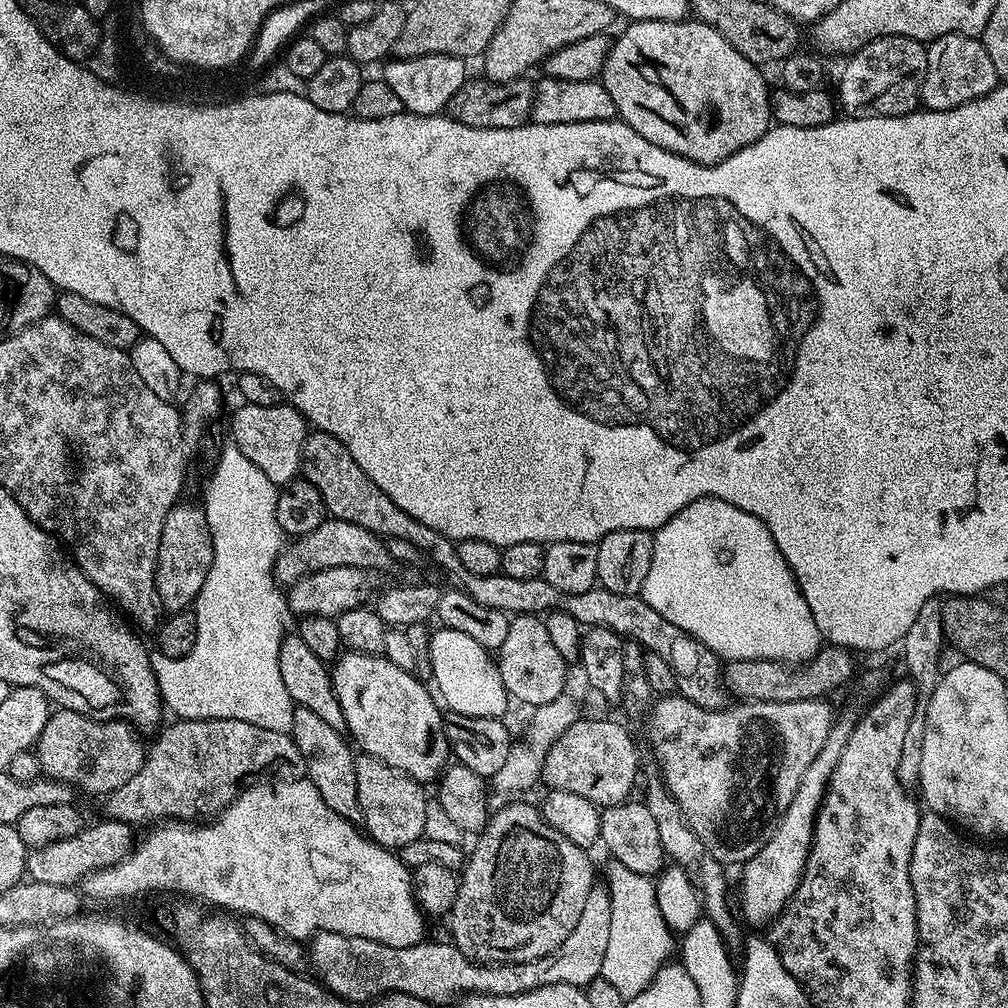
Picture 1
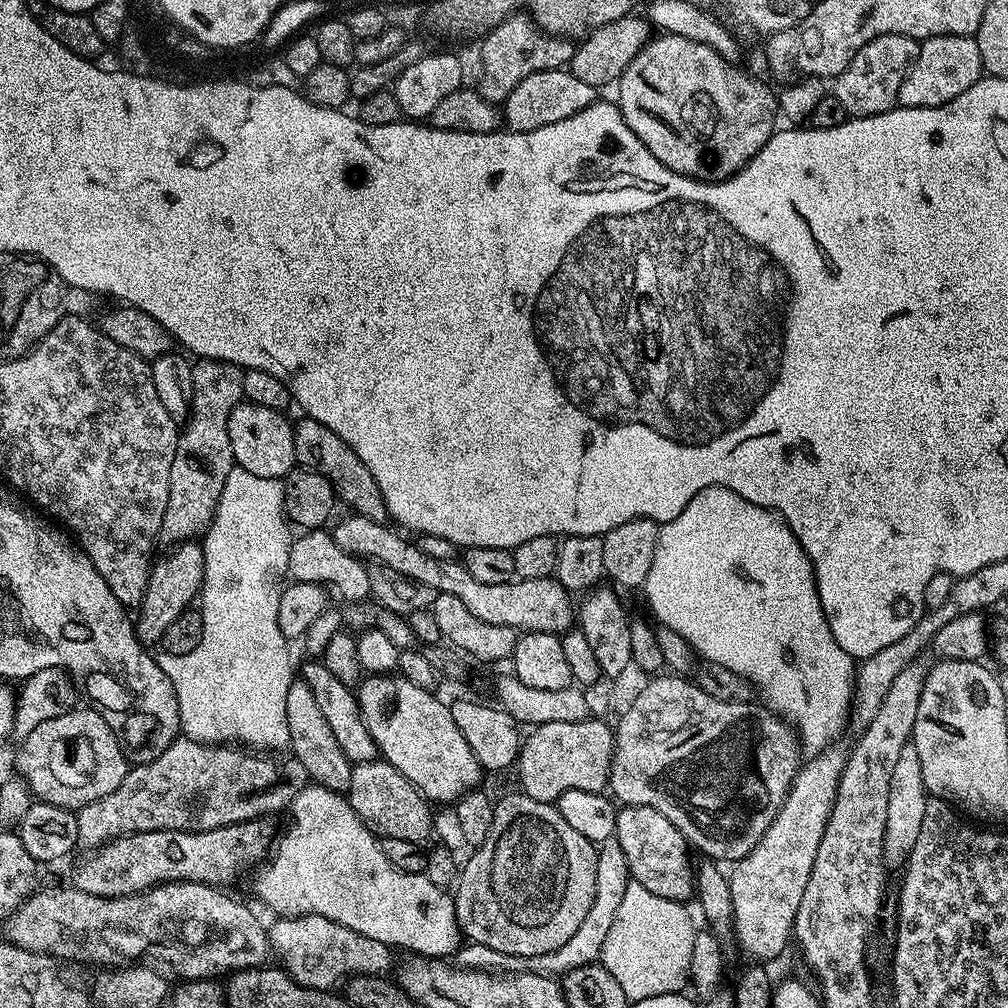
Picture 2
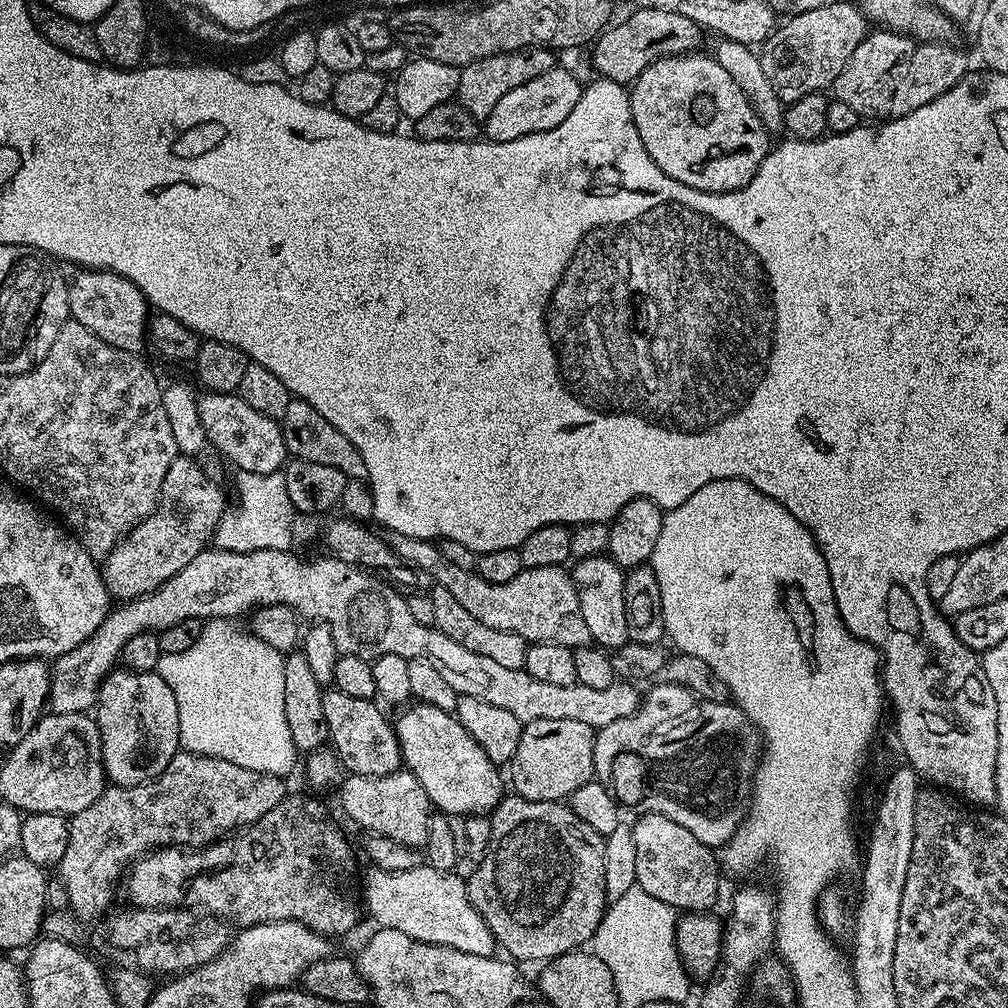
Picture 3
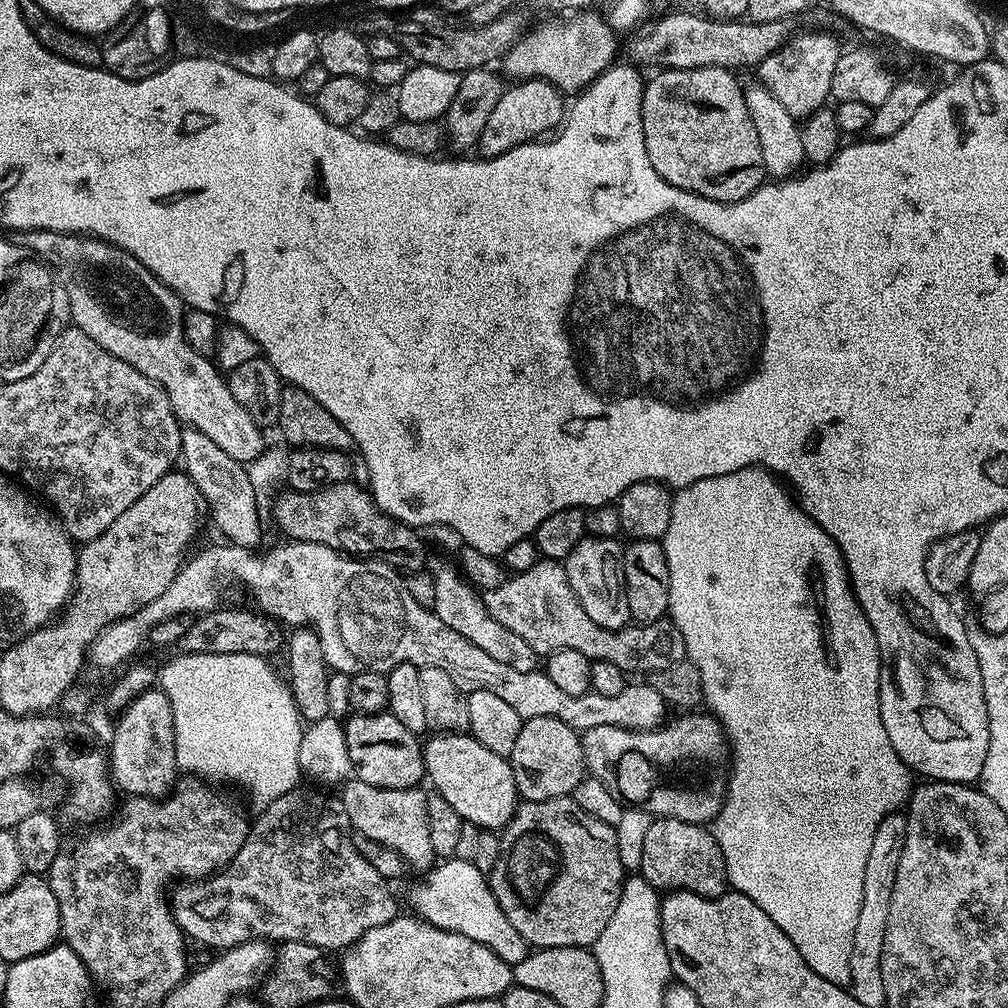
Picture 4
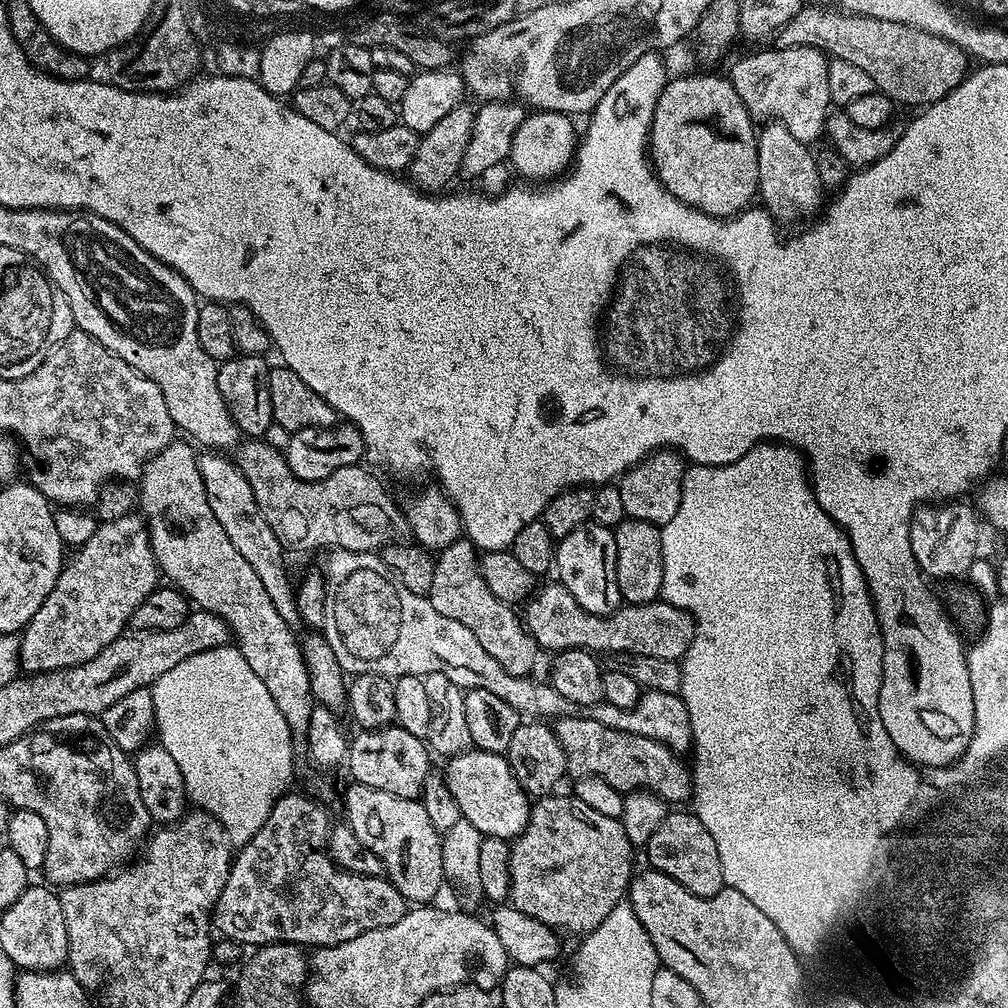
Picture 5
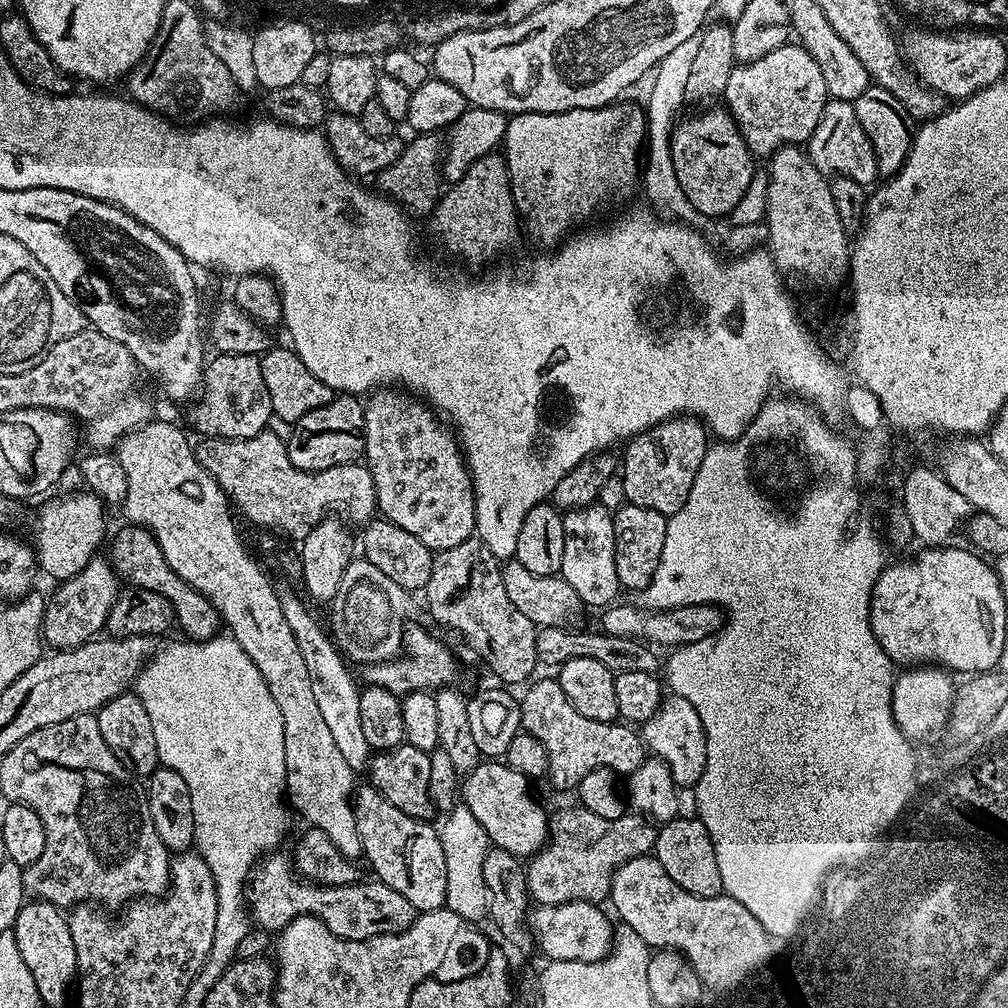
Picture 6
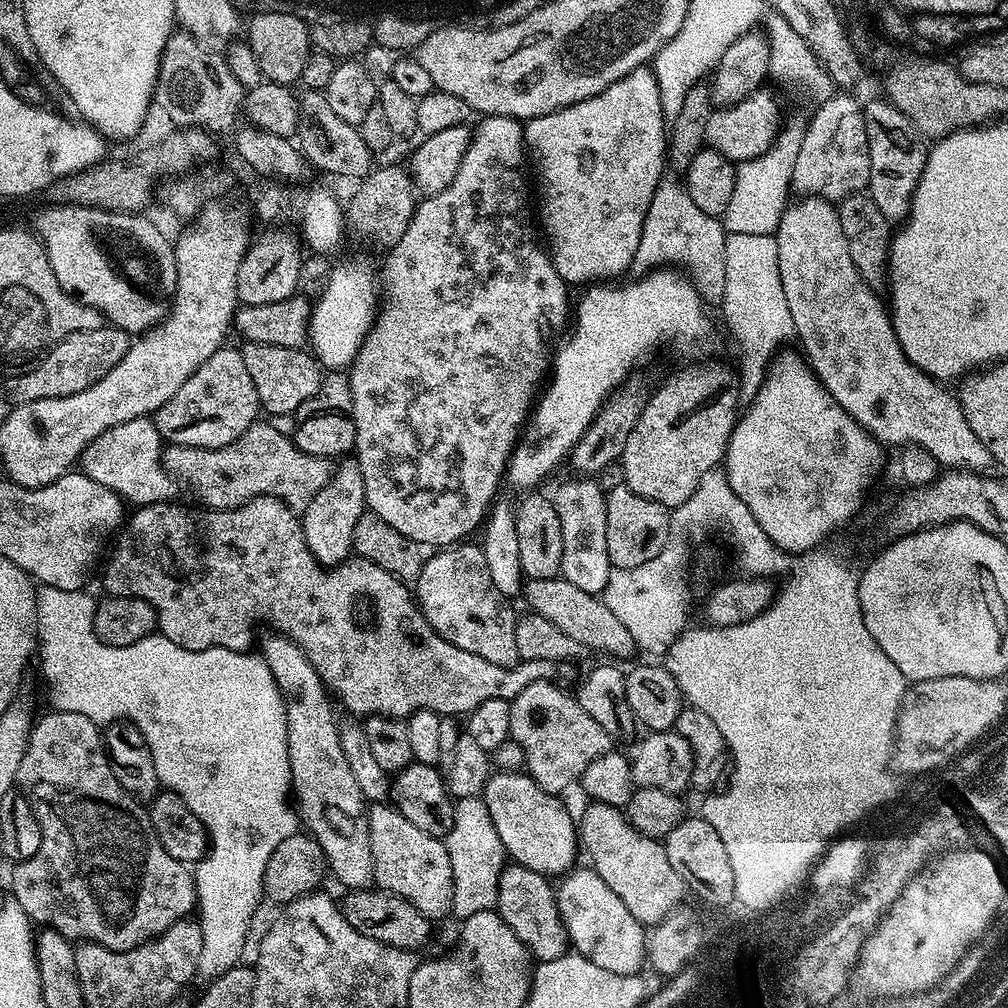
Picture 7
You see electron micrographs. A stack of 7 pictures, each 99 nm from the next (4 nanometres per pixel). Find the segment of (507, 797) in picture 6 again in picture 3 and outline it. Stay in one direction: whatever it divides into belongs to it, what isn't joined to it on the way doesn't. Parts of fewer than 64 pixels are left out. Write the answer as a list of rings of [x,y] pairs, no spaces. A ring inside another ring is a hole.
[[[419,702],[405,707],[401,712],[404,713],[400,717],[395,717],[394,727],[400,739],[404,764],[407,771],[422,782],[422,790],[426,790],[433,809],[449,817],[465,818],[495,810],[506,795],[505,777],[504,780],[500,777],[501,769],[486,758],[486,750],[470,738],[462,722],[458,722],[453,713],[438,710],[438,706]]]

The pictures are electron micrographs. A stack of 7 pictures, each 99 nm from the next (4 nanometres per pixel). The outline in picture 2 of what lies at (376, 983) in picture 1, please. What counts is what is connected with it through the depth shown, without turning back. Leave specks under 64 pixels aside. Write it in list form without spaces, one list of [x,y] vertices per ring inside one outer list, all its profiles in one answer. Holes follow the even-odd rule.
[[[613,838],[603,840],[597,847],[598,875],[594,881],[594,906],[590,906],[590,914],[582,921],[582,926],[574,933],[574,938],[566,942],[558,950],[550,950],[550,954],[541,956],[511,956],[502,954],[502,950],[490,950],[490,946],[465,943],[454,953],[454,960],[461,968],[476,968],[479,972],[494,972],[497,974],[511,974],[513,972],[533,972],[539,976],[560,978],[565,973],[587,964],[594,964],[600,960],[602,946],[606,946],[606,937],[610,934],[610,926],[614,926],[614,914],[618,914],[618,906],[622,897],[626,895],[626,886],[630,882],[626,854],[622,854],[622,846]],[[285,916],[275,921],[276,925],[271,925],[268,928],[268,937],[272,943],[272,955],[282,965],[282,968],[287,972],[290,979],[294,982],[301,984],[302,987],[312,987],[320,989],[335,989],[335,984],[343,985],[345,982],[352,979],[354,976],[382,976],[391,973],[392,968],[392,956],[394,956],[393,949],[389,948],[388,945],[378,942],[374,938],[366,938],[366,934],[358,934],[354,930],[350,930],[346,926],[342,926],[338,922],[330,922],[330,918],[322,918],[321,916]]]

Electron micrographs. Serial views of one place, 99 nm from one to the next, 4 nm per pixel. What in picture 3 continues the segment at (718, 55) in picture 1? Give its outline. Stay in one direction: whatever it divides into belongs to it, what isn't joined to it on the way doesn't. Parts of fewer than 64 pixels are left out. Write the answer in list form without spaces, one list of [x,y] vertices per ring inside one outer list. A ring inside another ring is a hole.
[[[700,55],[667,56],[642,70],[630,88],[634,126],[638,126],[646,154],[670,178],[703,192],[733,192],[745,188],[767,158],[770,133],[750,106],[746,94],[738,90],[734,78],[711,55]]]

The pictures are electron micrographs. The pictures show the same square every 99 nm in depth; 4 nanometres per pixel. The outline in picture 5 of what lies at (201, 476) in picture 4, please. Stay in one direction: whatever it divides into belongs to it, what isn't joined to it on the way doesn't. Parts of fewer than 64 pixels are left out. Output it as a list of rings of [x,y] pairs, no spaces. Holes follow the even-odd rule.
[[[208,450],[199,457],[202,482],[206,486],[206,498],[210,498],[210,510],[214,510],[214,518],[226,530],[230,542],[234,542],[234,550],[250,562],[254,574],[270,594],[270,602],[274,602],[274,610],[278,611],[282,620],[291,625],[301,621],[300,611],[296,605],[296,588],[294,580],[288,577],[288,564],[284,561],[286,549],[278,542],[274,530],[270,530],[270,522],[262,514],[258,502],[254,498],[254,490],[250,490],[250,482],[246,482],[246,474],[237,466],[235,459],[226,457],[216,450]]]

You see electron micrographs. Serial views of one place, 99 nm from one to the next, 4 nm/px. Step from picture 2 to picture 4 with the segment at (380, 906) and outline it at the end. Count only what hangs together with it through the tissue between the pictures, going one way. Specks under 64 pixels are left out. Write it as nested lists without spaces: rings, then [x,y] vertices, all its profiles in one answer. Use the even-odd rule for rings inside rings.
[[[448,858],[437,863],[431,870],[425,871],[423,876],[424,880],[418,881],[408,892],[408,900],[412,903],[413,908],[411,911],[419,919],[438,926],[442,930],[450,930],[454,934],[474,938],[474,942],[482,942],[482,946],[494,950],[494,954],[498,954],[498,958],[502,958],[508,964],[518,964],[528,956],[530,945],[526,942],[526,938],[522,938],[522,934],[518,934],[518,930],[514,930],[514,926],[510,926],[510,918],[506,918],[506,914],[502,914],[502,906],[498,906],[498,898],[494,898],[489,877],[480,872],[478,866],[471,860]]]

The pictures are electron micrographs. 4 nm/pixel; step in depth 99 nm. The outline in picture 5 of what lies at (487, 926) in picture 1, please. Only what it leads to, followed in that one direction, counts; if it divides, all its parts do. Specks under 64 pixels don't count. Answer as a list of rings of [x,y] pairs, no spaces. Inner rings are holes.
[[[549,794],[539,797],[531,805],[528,824],[511,841],[508,850],[508,900],[522,914],[555,928],[561,933],[587,934],[597,928],[625,899],[632,882],[632,852],[634,846],[626,838],[626,830],[619,820],[606,818],[598,810],[590,810],[575,794]]]

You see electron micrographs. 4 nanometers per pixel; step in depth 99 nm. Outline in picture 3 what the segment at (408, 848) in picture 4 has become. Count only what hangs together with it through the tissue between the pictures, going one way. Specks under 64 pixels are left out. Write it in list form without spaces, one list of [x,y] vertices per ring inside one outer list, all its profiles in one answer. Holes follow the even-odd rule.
[[[401,770],[385,776],[354,776],[343,777],[339,785],[340,800],[344,803],[344,812],[356,824],[369,828],[369,833],[392,838],[417,850],[423,849],[428,841],[430,818],[434,809],[426,790],[422,790],[422,782],[414,778],[414,774]]]

